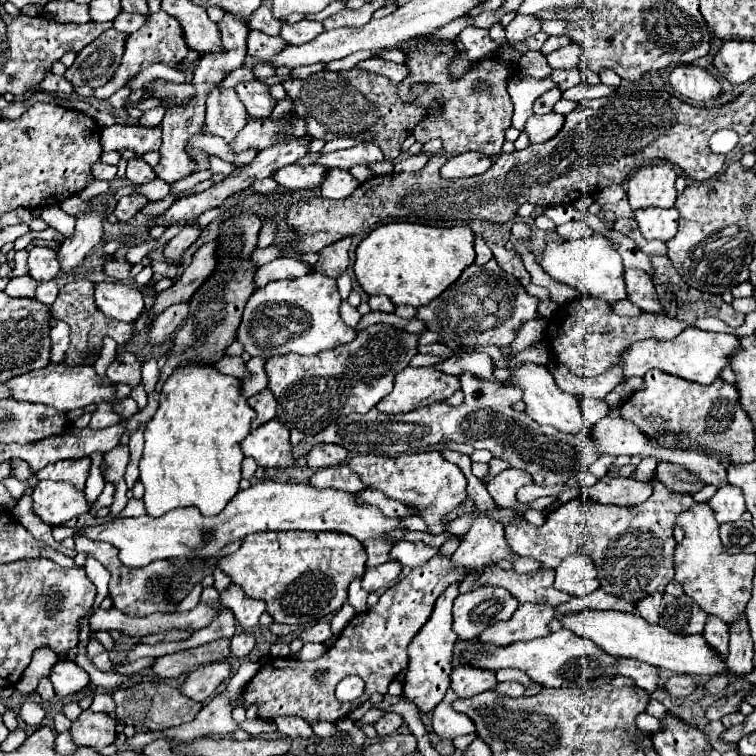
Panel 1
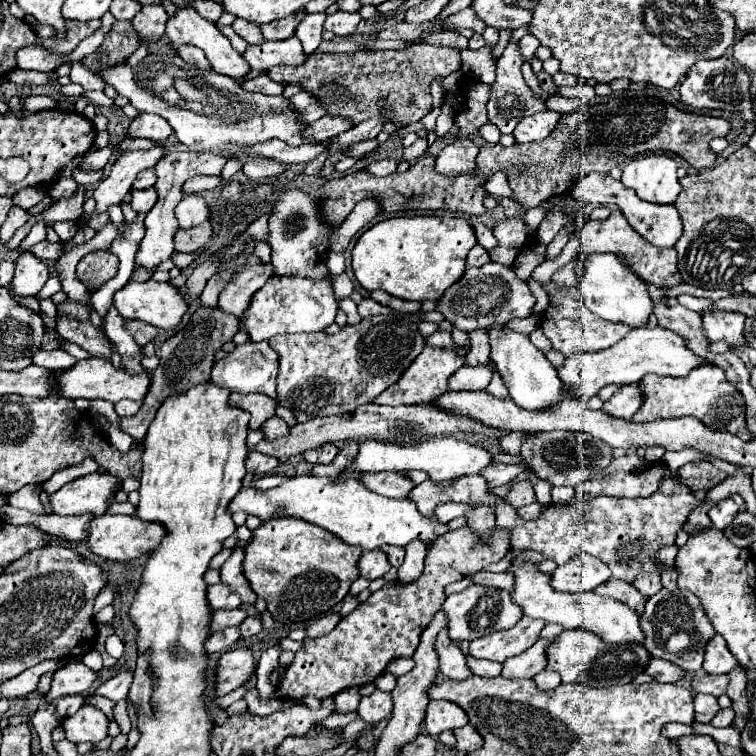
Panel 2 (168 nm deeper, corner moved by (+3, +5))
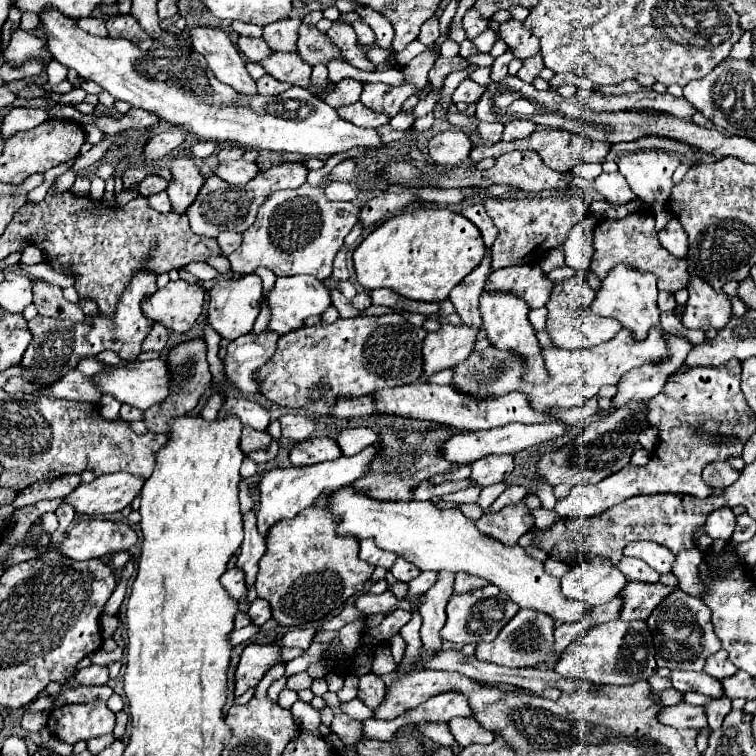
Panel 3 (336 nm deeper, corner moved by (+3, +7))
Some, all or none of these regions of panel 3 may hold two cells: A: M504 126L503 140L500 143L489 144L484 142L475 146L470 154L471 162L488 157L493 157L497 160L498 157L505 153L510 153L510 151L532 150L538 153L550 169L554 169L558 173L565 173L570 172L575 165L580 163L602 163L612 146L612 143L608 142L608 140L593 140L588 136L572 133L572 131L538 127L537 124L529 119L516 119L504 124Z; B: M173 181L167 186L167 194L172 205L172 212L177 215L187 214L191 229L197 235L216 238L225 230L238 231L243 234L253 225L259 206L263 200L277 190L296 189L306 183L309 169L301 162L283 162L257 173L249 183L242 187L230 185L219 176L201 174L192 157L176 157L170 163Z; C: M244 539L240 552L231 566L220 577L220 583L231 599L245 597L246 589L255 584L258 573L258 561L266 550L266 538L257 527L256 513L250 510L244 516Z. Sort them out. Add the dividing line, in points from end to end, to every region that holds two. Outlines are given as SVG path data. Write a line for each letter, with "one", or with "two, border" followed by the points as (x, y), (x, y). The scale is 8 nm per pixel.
A: two, border (539, 127), (524, 138), (509, 141), (502, 140)
B: two, border (207, 177), (188, 207), (187, 213)
C: two, border (232, 565), (243, 574), (246, 588)

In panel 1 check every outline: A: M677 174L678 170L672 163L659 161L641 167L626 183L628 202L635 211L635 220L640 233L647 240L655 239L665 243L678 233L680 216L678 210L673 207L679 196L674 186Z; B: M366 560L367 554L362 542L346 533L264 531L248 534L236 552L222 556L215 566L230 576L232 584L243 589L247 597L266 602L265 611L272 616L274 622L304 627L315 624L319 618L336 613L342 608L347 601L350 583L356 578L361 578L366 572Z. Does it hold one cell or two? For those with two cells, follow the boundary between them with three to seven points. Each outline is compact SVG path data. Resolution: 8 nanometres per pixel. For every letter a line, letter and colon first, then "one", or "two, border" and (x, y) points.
A: two, border (673, 207), (650, 206), (635, 211)
B: one

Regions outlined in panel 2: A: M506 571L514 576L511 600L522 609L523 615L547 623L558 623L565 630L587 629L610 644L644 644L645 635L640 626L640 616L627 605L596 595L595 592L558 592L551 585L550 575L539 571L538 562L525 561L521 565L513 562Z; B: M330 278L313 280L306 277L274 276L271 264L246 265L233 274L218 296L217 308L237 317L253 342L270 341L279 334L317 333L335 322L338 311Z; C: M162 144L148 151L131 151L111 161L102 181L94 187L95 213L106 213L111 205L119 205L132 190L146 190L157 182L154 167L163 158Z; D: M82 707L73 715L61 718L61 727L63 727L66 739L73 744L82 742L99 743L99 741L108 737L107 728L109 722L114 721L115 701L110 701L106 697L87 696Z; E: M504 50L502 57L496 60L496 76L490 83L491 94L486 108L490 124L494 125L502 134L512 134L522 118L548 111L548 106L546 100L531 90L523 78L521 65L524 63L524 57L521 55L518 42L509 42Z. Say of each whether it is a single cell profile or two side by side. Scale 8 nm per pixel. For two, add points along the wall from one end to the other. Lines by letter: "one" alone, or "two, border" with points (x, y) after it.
A: one
B: two, border (273, 276), (252, 295), (247, 312), (241, 322)
C: two, border (153, 168), (146, 168), (140, 172), (132, 182), (132, 189)
D: two, border (84, 703), (94, 704), (109, 721)
E: one

